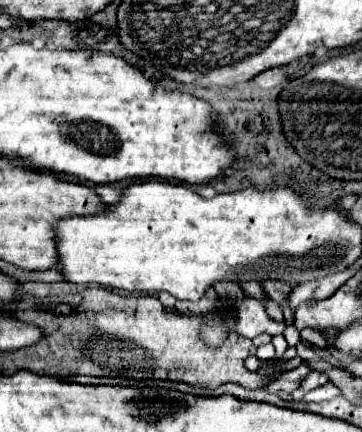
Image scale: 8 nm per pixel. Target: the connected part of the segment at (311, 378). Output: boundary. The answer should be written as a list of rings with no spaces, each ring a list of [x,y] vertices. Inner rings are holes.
[[[308,372],[308,376],[302,380],[302,388],[304,390],[314,390],[318,386],[324,386],[326,382],[330,382],[326,372]]]

